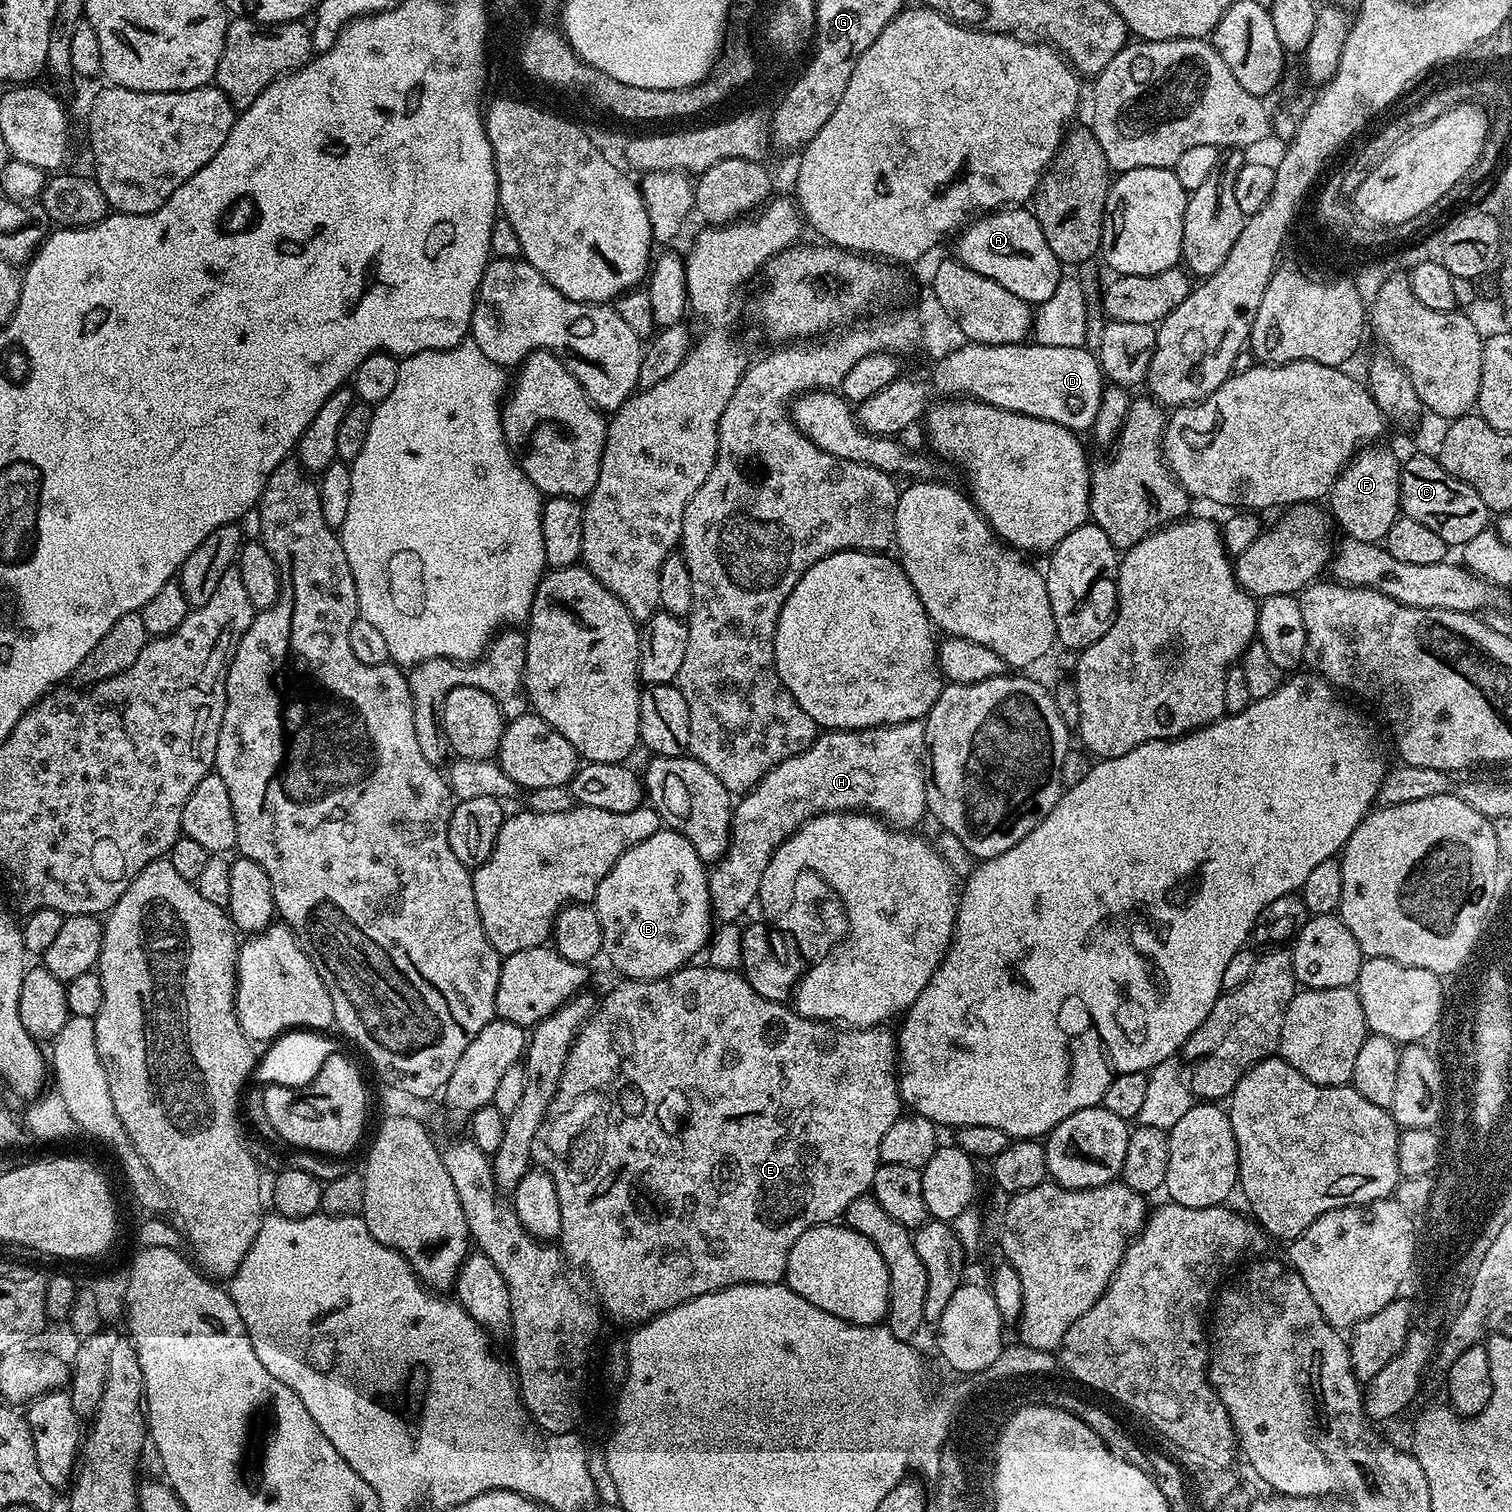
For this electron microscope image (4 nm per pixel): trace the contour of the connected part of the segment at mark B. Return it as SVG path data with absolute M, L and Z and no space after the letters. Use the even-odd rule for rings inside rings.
M661 830L650 834L638 846L626 850L614 862L610 874L602 878L596 891L594 907L602 926L603 955L629 980L657 980L685 967L696 955L707 949L714 931L712 899L708 890L709 869L698 858L698 850L690 846L682 834Z

